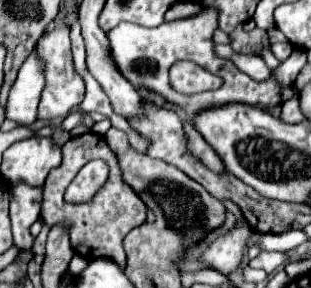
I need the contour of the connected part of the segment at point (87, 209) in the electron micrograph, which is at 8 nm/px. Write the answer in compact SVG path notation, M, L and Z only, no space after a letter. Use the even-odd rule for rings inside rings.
M88 132L84 136L72 138L64 144L62 148L62 164L58 168L54 168L48 178L46 184L42 188L42 220L46 224L56 224L56 222L64 222L68 226L70 232L70 242L76 254L84 256L86 260L94 260L94 258L110 258L114 260L122 270L126 266L126 254L122 248L122 240L124 236L132 230L144 224L146 220L146 206L144 202L138 198L138 194L124 184L124 180L120 178L120 166L116 156L112 154L112 150L108 148L108 144L104 142L104 138ZM90 160L104 160L108 164L108 180L106 184L96 192L96 196L88 202L82 204L68 204L64 202L64 192L68 188L68 184L76 178L76 174L80 172L80 168L84 164L88 164Z

